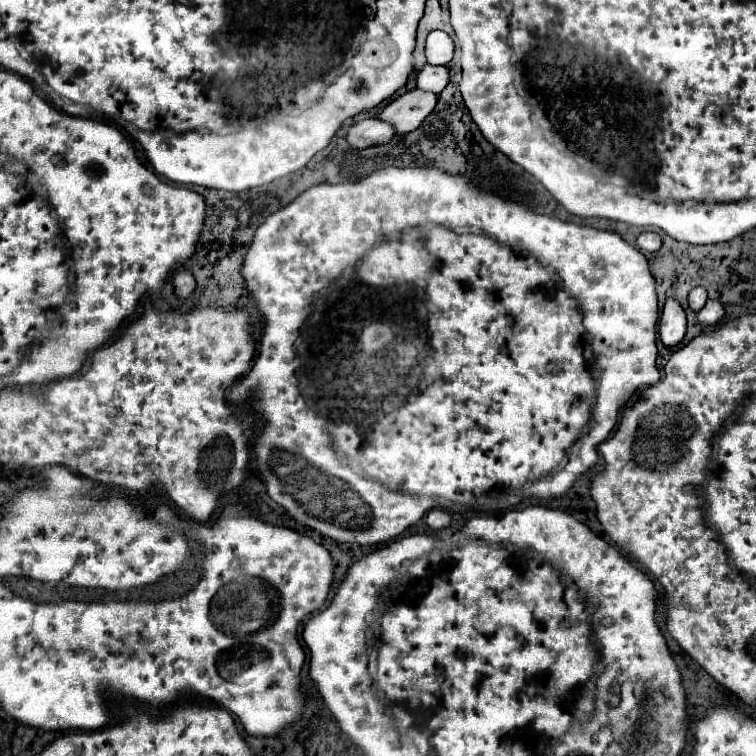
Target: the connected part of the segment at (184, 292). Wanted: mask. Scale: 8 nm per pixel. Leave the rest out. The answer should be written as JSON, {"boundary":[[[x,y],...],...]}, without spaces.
{"boundary":[[[180,268],[180,270],[174,272],[174,286],[176,286],[176,296],[184,300],[194,292],[196,282],[194,282],[194,276],[188,270]]]}

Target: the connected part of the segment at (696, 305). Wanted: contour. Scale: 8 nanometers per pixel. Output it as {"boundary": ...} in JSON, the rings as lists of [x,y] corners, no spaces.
{"boundary":[[[698,286],[698,288],[694,288],[694,290],[690,290],[690,296],[688,296],[688,304],[690,304],[690,308],[694,310],[694,312],[698,312],[704,304],[706,304],[706,290],[702,288],[702,286]]]}

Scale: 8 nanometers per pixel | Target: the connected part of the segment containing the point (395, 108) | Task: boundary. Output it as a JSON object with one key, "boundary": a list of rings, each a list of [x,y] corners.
{"boundary":[[[410,90],[396,100],[392,100],[380,114],[380,120],[394,124],[396,132],[412,132],[416,130],[422,120],[434,110],[438,102],[438,94],[426,90]]]}

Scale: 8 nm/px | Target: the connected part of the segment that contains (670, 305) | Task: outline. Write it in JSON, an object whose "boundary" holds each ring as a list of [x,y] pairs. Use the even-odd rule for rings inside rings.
{"boundary":[[[668,298],[662,308],[662,314],[658,320],[658,332],[660,332],[660,340],[666,346],[680,344],[686,334],[686,314],[674,298]]]}

